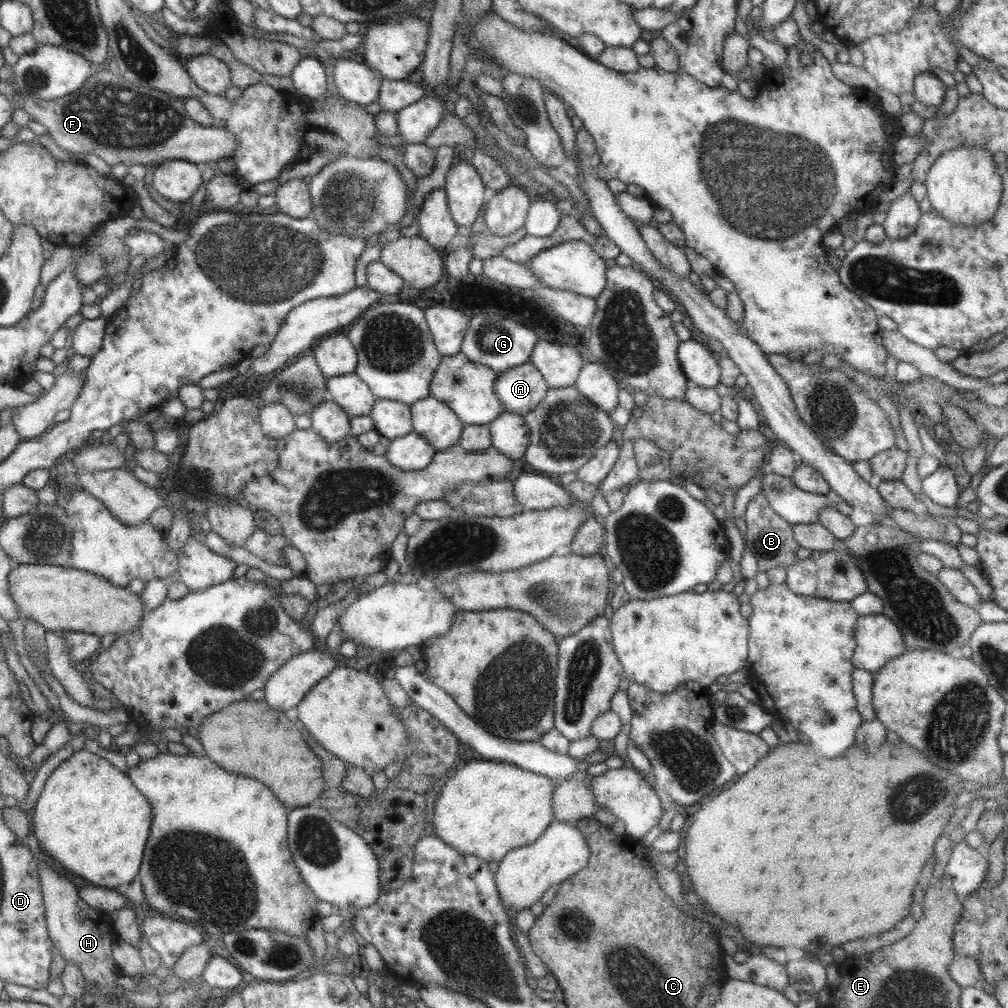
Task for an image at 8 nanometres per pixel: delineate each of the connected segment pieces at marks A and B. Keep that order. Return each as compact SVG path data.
M529 361L500 371L494 382L494 393L502 407L517 415L533 410L547 389L542 374Z
M761 491L748 501L742 519L746 523L744 548L753 553L758 570L766 572L774 566L781 566L786 569L796 561L796 552L800 546L793 536L792 524L783 520L770 507Z

